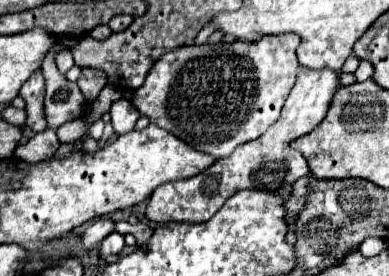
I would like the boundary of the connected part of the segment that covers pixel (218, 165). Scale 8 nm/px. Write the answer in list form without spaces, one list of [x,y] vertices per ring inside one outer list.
[[[299,68],[297,82],[283,106],[281,118],[263,136],[241,144],[231,156],[219,158],[215,164],[211,164],[197,176],[157,186],[147,204],[147,218],[153,222],[205,222],[223,206],[227,198],[241,190],[275,192],[281,186],[291,186],[299,178],[305,178],[309,174],[307,160],[289,144],[295,138],[311,132],[325,118],[339,86],[341,74],[331,68]]]

